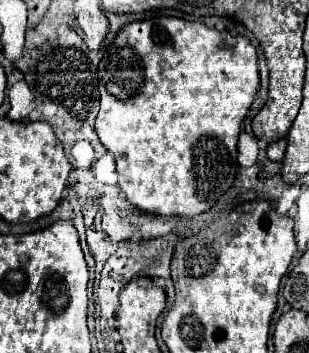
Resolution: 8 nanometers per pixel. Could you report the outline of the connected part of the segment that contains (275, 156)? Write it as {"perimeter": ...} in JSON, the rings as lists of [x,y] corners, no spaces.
{"perimeter":[[[280,139],[280,141],[276,141],[276,143],[270,143],[266,153],[268,153],[268,159],[270,159],[270,161],[280,163],[282,157],[284,157],[284,151],[286,151],[286,139]]]}

